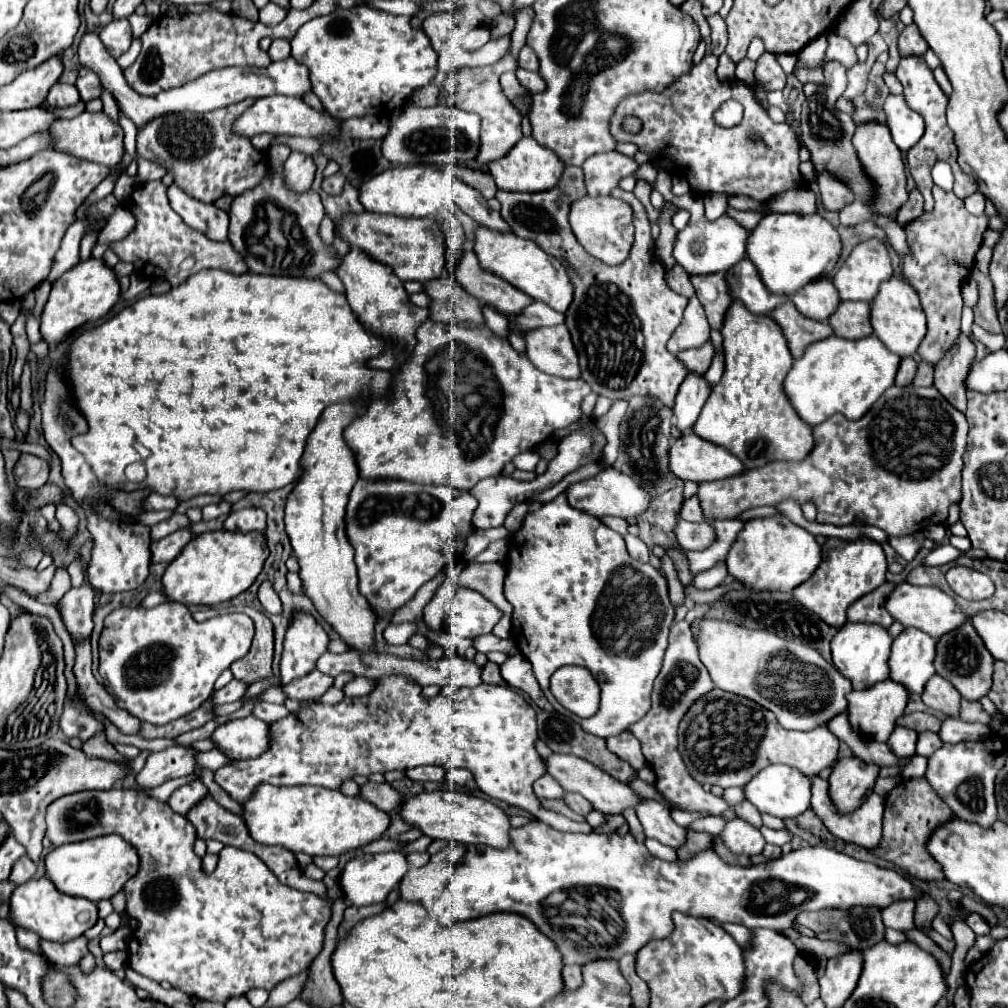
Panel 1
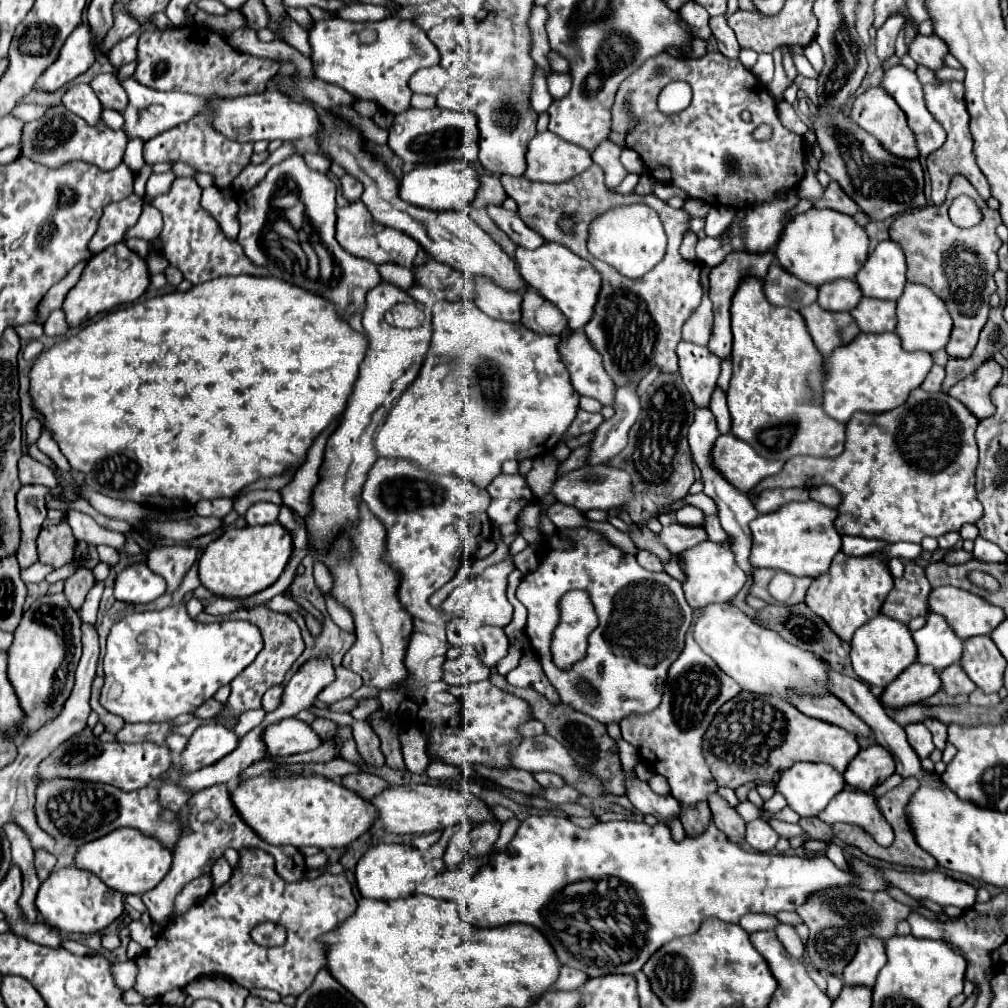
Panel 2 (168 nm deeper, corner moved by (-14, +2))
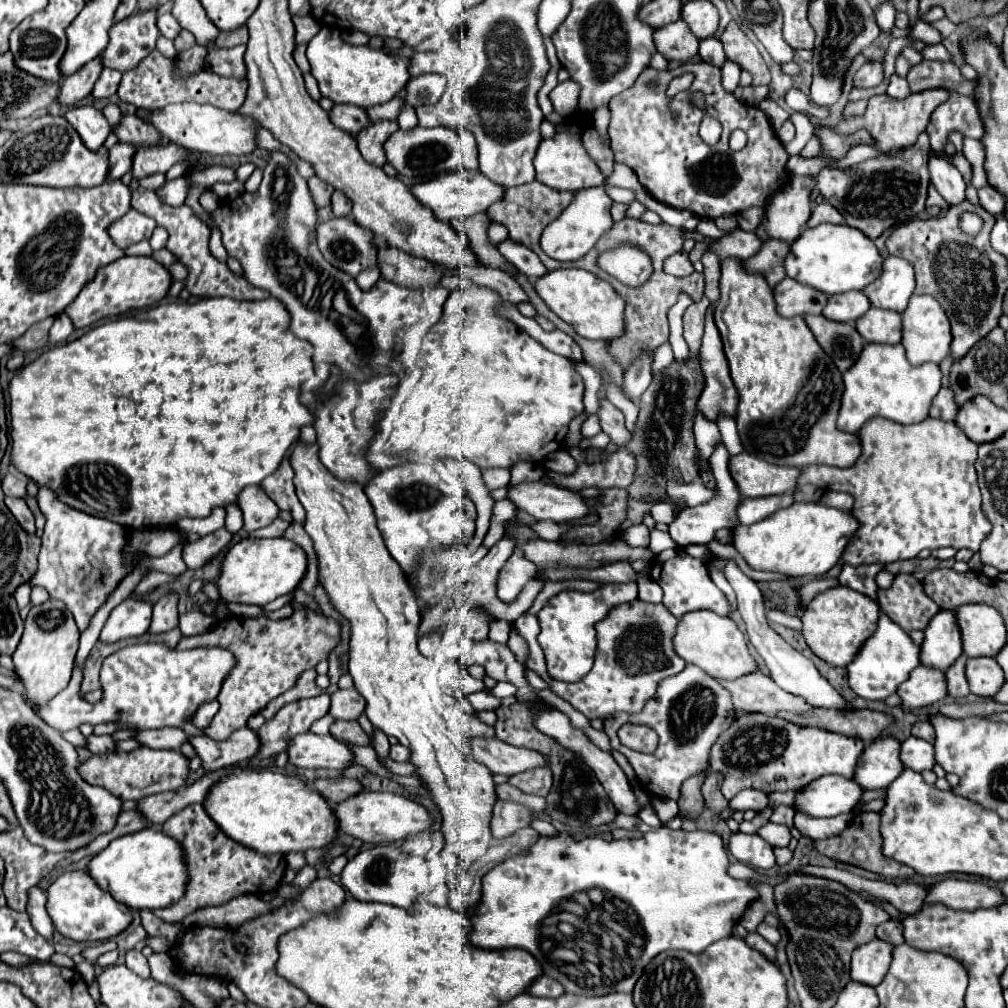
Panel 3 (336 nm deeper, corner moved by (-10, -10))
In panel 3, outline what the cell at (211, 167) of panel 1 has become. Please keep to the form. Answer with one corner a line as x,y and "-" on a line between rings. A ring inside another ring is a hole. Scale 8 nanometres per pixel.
166,145
166,147
160,147
160,149
140,149
134,153
132,157
132,177
134,179
142,179
146,175
152,175
152,173
166,173
174,163
178,161
184,161
186,155
184,155
184,149
180,149
178,145

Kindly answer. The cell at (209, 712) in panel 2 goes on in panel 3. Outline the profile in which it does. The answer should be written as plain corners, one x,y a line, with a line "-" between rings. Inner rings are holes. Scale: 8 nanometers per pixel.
144,729
136,733
136,741
140,745
152,747
152,749
180,749
182,743
188,739
188,735
182,729

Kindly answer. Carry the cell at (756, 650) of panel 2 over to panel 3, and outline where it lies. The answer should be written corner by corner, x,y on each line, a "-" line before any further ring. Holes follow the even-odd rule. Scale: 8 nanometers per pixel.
692,611
678,619
676,633
672,637
674,651
686,661
700,667
704,673
716,679
734,679
742,677
744,673
756,671
756,663
748,653
746,639
736,623
728,617
708,613
708,611

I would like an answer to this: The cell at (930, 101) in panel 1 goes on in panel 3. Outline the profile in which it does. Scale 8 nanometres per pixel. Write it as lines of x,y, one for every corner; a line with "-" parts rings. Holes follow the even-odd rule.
950,93
950,97
932,113
928,123
930,145
936,151
944,151
950,131
962,131
964,137
980,139
984,135
984,123
978,113
978,105
964,95

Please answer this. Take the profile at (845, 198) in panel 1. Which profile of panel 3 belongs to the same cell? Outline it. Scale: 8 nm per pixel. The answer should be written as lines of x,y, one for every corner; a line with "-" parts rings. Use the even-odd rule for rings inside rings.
822,201
814,207
814,213
808,221
808,227
816,227
820,223
844,223
844,217
840,217
840,213
828,201

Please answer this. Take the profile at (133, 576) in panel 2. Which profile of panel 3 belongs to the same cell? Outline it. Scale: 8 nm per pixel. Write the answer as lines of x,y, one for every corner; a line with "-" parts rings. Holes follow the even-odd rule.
126,599
112,609
102,633
102,643
116,643
128,637
140,637
148,631
152,617
152,605
136,599

